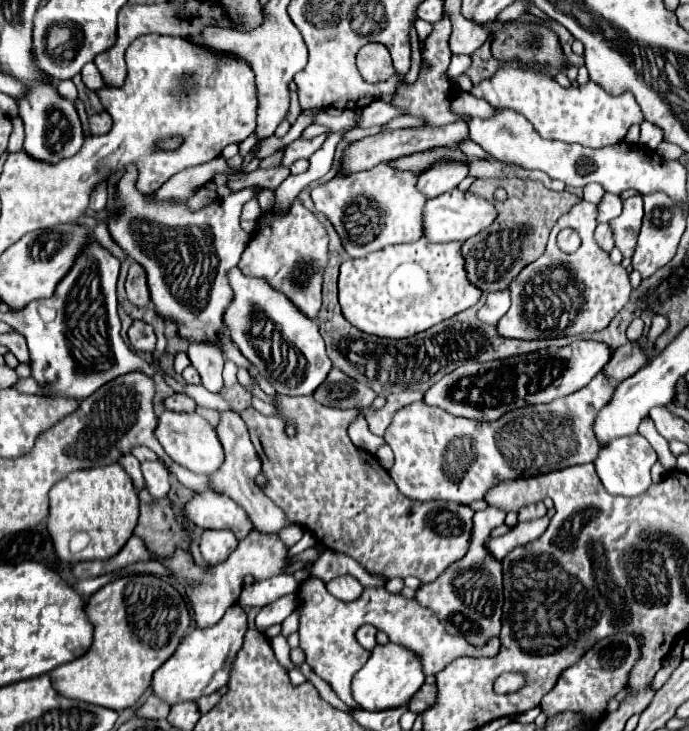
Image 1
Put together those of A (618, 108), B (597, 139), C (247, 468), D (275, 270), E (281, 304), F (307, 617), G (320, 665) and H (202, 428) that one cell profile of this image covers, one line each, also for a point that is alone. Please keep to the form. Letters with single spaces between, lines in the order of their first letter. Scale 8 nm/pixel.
A B
C
D
E
F G
H

